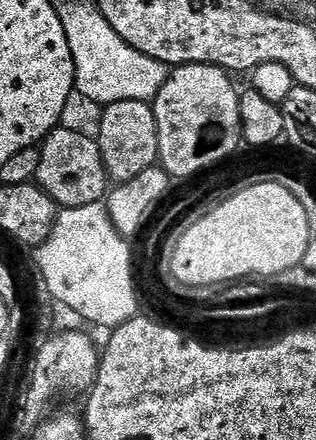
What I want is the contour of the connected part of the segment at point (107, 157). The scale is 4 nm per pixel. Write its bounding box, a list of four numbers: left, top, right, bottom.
[94,101,158,185]

